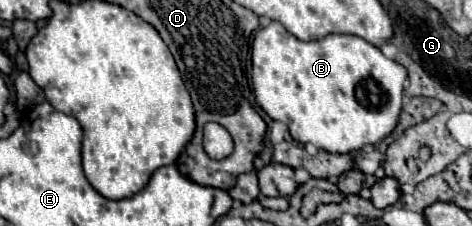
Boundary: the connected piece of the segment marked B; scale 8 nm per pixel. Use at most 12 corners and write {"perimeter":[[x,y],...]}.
{"perimeter":[[257,29],[255,101],[349,153],[397,127],[407,69],[361,37]]}

